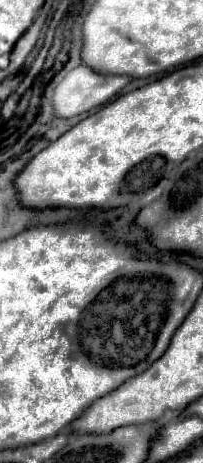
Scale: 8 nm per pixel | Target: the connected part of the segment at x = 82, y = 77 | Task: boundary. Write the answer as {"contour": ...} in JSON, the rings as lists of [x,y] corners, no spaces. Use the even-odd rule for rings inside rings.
{"contour":[[[79,65],[65,75],[53,95],[57,117],[73,117],[101,107],[131,83],[127,75],[97,75],[91,67]]]}

